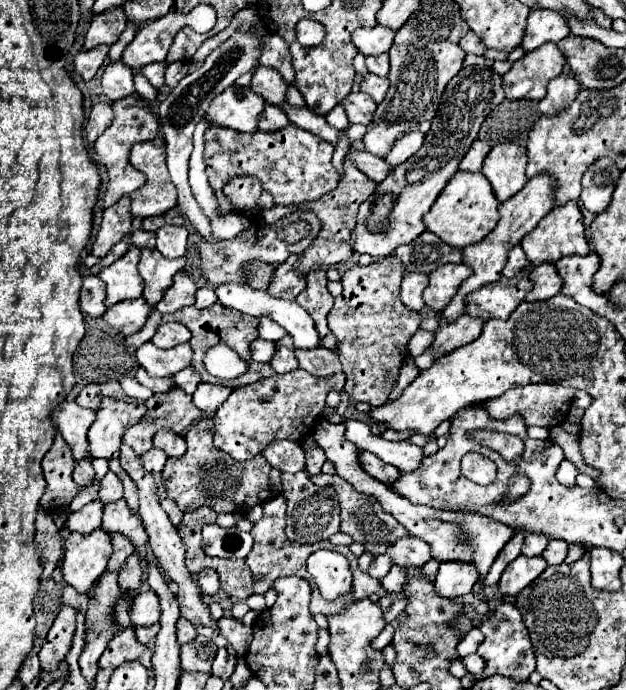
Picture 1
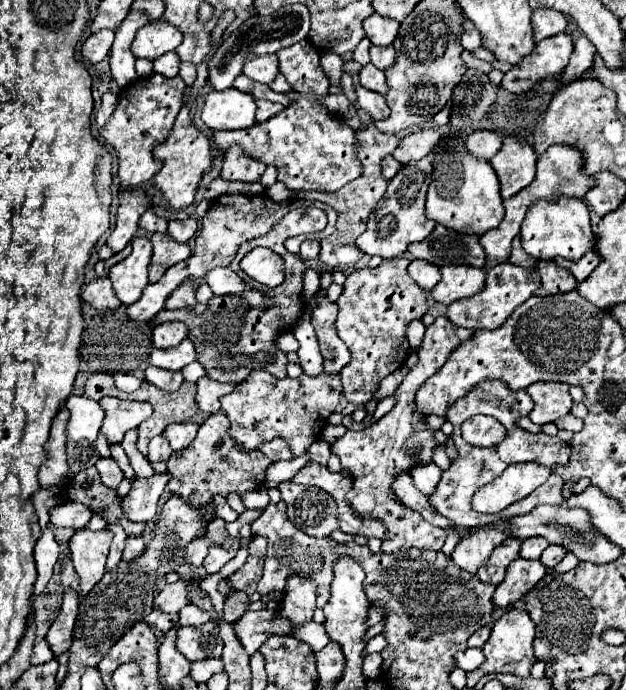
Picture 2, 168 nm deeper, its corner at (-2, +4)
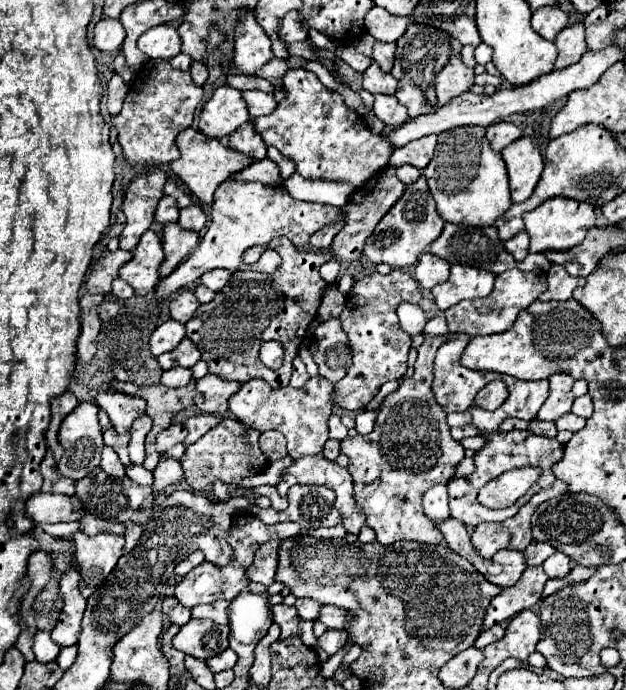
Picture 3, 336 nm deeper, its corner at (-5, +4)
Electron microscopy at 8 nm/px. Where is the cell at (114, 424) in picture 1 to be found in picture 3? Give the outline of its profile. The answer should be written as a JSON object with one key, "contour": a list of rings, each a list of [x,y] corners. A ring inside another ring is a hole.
{"contour":[[[101,390],[95,398],[97,406],[103,408],[115,428],[117,434],[125,434],[133,420],[141,414],[145,414],[145,400],[143,398],[135,398],[129,394],[119,394],[119,392],[111,392],[111,390]]]}

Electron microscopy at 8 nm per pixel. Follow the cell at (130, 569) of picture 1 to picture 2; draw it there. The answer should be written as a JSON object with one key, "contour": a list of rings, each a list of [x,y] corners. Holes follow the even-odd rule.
{"contour":[[[128,536],[128,538],[126,538],[126,544],[124,544],[122,560],[130,562],[130,560],[138,558],[142,552],[144,552],[144,540],[142,540],[142,536],[132,536],[132,538]]]}

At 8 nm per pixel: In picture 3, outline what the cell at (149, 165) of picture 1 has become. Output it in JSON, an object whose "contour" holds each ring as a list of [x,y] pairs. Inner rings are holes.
{"contour":[[[185,128],[177,136],[177,148],[181,152],[181,158],[171,164],[171,172],[181,178],[181,182],[189,188],[189,192],[201,202],[201,204],[211,204],[213,202],[213,192],[221,182],[225,182],[231,174],[243,170],[247,164],[253,162],[253,158],[243,156],[231,148],[225,148],[217,138],[203,136],[203,132],[195,128]]]}

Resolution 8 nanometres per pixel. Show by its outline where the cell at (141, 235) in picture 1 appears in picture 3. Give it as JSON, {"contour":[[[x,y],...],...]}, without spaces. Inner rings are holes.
{"contour":[[[163,196],[155,212],[155,222],[167,224],[167,222],[177,222],[177,218],[179,218],[179,210],[177,210],[175,200],[171,196]]]}

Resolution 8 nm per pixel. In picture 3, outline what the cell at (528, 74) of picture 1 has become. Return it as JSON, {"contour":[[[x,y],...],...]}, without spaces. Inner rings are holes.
{"contour":[[[575,22],[567,28],[563,28],[557,38],[555,46],[559,50],[559,56],[555,60],[555,68],[567,68],[573,62],[579,62],[579,58],[587,52],[585,50],[585,28],[581,22]]]}

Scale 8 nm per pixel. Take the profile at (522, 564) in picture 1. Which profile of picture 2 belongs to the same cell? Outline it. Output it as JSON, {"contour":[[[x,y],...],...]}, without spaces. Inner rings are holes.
{"contour":[[[514,560],[510,564],[504,582],[496,588],[492,596],[494,608],[508,608],[514,602],[522,600],[542,578],[546,576],[546,566],[540,560]]]}

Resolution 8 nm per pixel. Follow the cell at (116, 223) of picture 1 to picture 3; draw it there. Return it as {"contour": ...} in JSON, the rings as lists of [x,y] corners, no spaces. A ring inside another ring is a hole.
{"contour":[[[159,168],[137,176],[125,194],[123,212],[127,216],[127,224],[119,236],[121,250],[133,250],[141,238],[141,234],[153,224],[155,208],[163,196],[163,184],[167,174]]]}

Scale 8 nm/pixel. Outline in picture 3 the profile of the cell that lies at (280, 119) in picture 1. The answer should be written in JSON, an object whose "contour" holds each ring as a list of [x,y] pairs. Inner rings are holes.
{"contour":[[[245,90],[243,92],[243,100],[247,102],[249,114],[253,118],[267,116],[277,108],[277,102],[275,102],[273,94],[265,94],[265,92],[259,92],[259,90]]]}

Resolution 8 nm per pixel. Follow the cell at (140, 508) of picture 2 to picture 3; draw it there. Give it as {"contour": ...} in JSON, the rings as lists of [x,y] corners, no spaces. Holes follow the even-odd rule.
{"contour":[[[161,458],[155,472],[155,480],[153,480],[153,494],[165,490],[171,484],[177,484],[183,480],[183,468],[179,464],[179,460],[171,460],[171,458]]]}

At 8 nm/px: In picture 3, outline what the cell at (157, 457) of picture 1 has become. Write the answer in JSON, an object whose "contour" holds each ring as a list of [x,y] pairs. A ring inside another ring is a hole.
{"contour":[[[171,424],[167,430],[163,430],[157,440],[155,440],[155,448],[159,454],[171,450],[175,444],[183,442],[183,438],[187,436],[187,430],[181,426],[181,424]]]}

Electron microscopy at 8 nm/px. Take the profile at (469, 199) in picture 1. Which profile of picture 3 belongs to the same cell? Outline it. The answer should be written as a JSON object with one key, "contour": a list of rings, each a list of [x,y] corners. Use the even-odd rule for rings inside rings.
{"contour":[[[461,126],[439,134],[435,154],[423,170],[431,196],[437,204],[437,212],[445,222],[461,226],[493,226],[509,206],[507,170],[499,152],[489,148],[485,128]]]}

